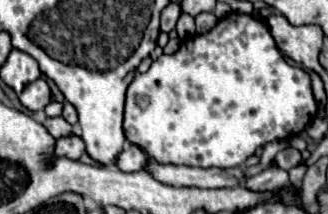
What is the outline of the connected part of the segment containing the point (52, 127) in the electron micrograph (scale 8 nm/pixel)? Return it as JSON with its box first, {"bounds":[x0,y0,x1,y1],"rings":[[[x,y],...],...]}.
{"bounds":[43,116,75,138],"rings":[[[55,116],[55,118],[45,118],[43,126],[47,128],[47,132],[53,136],[53,138],[61,138],[61,136],[69,136],[75,132],[75,128],[71,124],[65,122],[65,118],[61,116]]]}

